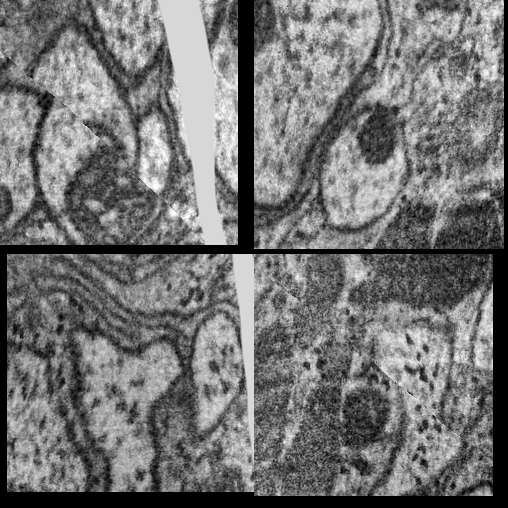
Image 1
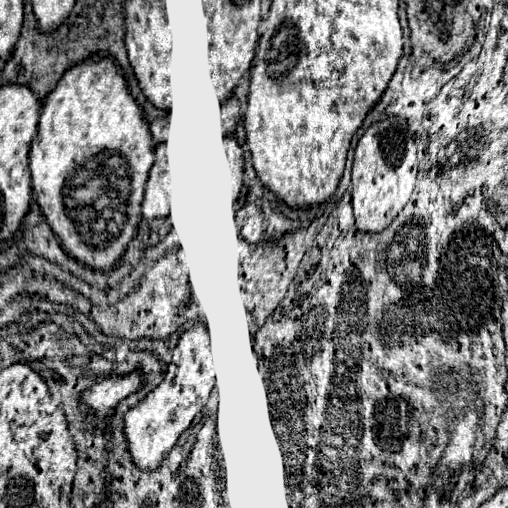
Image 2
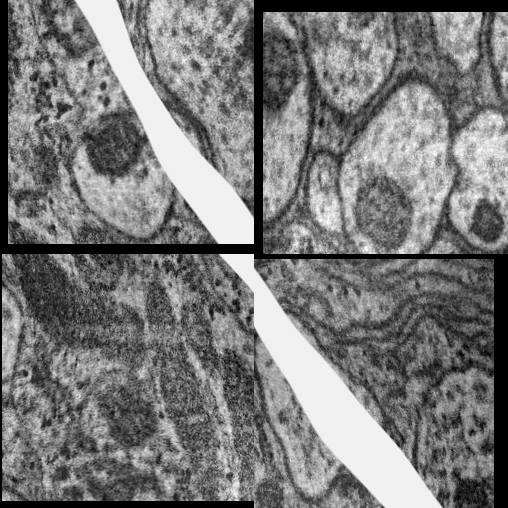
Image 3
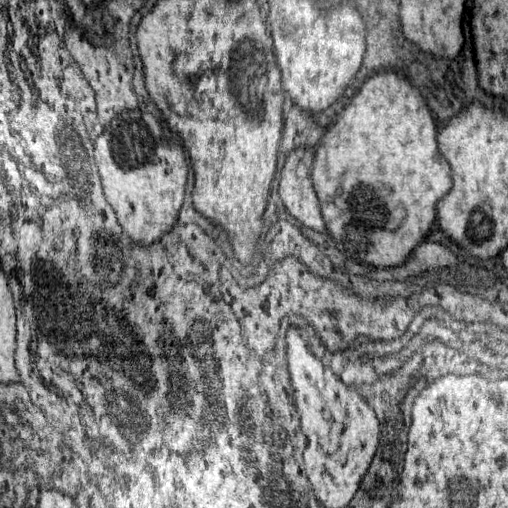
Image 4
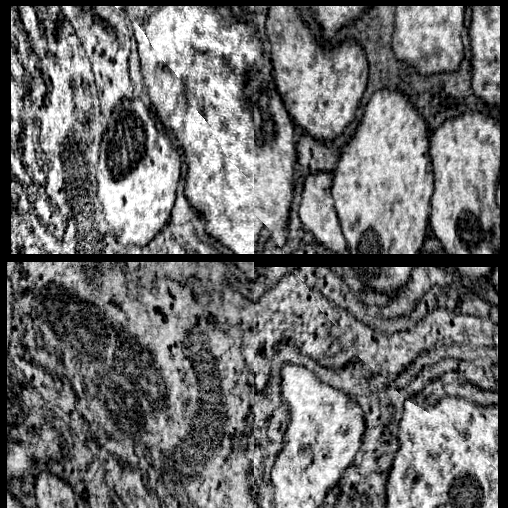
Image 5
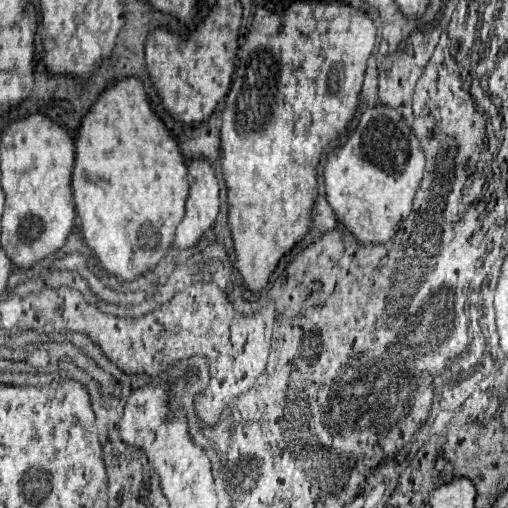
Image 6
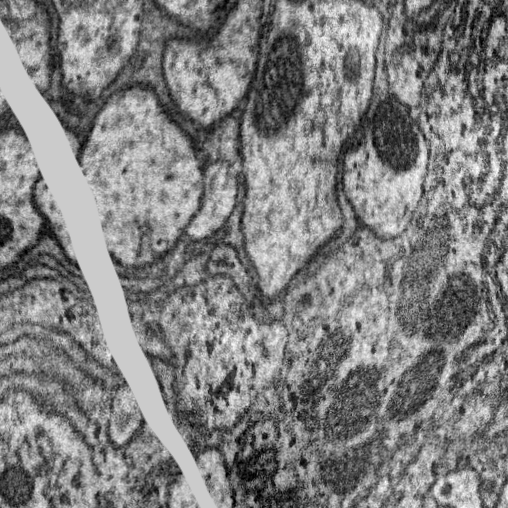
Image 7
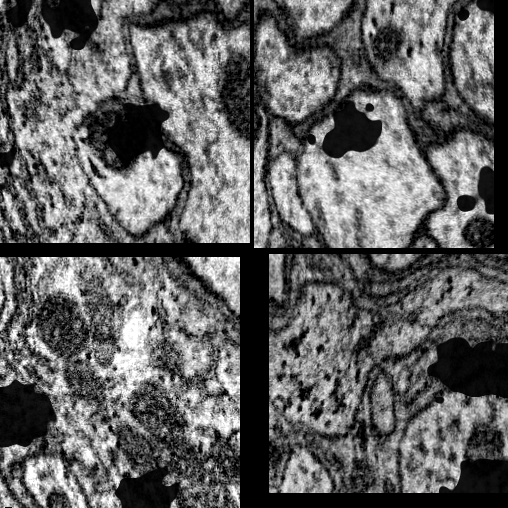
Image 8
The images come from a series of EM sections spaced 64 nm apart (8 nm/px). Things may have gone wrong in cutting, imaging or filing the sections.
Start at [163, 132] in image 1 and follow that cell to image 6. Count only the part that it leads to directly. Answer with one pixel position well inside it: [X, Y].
[202, 207]

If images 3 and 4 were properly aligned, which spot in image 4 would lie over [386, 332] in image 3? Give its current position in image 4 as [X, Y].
[391, 338]

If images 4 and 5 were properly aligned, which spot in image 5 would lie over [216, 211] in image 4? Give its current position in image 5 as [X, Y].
[214, 203]

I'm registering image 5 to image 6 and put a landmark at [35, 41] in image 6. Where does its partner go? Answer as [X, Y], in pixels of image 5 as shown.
[471, 48]

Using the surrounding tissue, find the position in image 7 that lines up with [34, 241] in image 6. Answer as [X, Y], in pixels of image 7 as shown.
[3, 237]

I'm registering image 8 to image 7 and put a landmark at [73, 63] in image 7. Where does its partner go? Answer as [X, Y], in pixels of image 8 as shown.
[428, 61]

